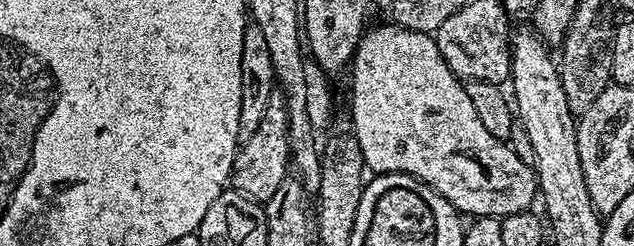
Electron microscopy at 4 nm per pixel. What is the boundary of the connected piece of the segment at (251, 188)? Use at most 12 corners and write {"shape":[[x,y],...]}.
{"shape":[[270,94],[230,188],[263,206],[289,176],[288,110]]}

